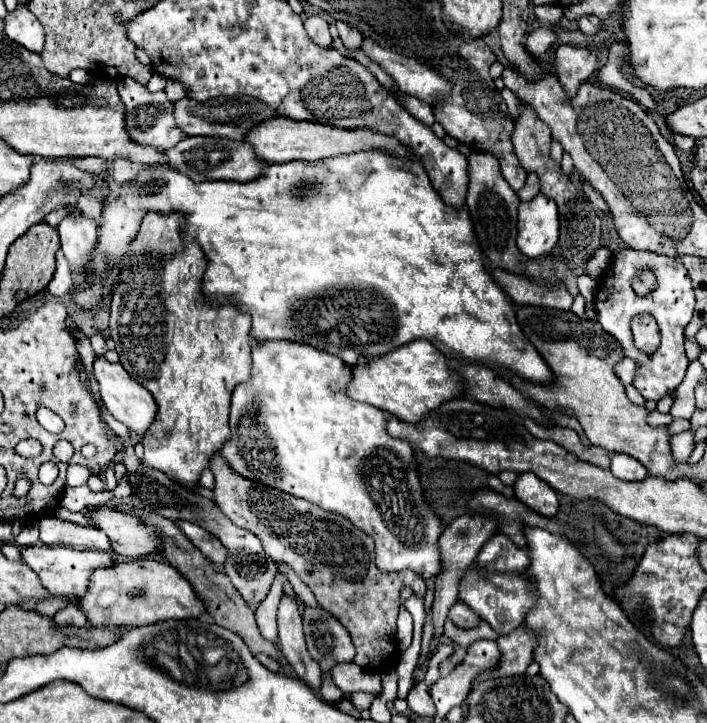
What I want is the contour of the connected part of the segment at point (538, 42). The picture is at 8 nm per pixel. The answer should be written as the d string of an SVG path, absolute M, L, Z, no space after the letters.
M541 27L541 29L531 31L531 33L527 35L525 51L527 51L529 55L535 55L535 57L537 57L537 55L545 53L555 41L557 41L557 35L555 35L549 27Z

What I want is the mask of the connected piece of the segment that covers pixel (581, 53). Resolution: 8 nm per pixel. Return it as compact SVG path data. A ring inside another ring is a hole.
M559 45L555 49L555 65L555 73L559 75L563 89L573 95L577 85L589 79L589 75L597 69L597 55L591 49Z

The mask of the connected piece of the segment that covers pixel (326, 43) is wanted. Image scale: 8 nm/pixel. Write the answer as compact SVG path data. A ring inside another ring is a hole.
M311 15L305 21L305 29L309 33L309 37L321 45L321 47L331 47L331 35L329 35L329 25L325 19L319 19L317 15Z

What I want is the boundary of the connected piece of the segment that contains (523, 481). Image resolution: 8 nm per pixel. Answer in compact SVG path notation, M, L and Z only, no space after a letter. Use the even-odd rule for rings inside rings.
M521 473L513 485L513 491L515 497L519 501L525 501L525 505L535 513L541 513L545 517L555 517L559 507L557 493L533 473Z

